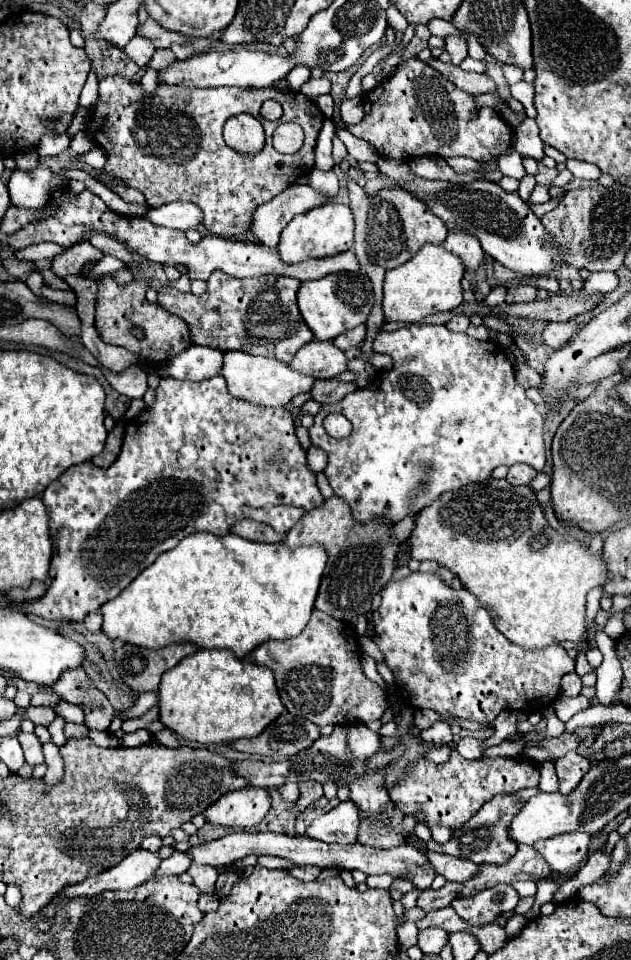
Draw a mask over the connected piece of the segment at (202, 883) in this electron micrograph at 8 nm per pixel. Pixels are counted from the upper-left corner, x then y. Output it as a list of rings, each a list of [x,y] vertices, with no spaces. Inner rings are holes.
[[[192,865],[188,869],[188,873],[192,875],[194,879],[194,885],[206,893],[206,895],[214,895],[216,891],[216,879],[218,879],[218,871],[214,867],[198,867],[198,865]]]

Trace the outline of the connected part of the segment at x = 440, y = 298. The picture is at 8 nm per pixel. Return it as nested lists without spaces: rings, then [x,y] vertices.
[[[424,245],[418,251],[418,255],[414,255],[408,263],[400,265],[398,269],[386,271],[384,289],[382,289],[384,321],[418,323],[426,315],[456,309],[464,301],[460,287],[462,277],[464,277],[464,265],[454,253],[438,245]]]

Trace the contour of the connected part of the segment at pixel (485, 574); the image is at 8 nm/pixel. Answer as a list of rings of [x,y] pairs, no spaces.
[[[486,479],[482,483],[470,483],[470,485],[464,485],[460,487],[458,491],[450,491],[450,493],[444,493],[438,501],[434,501],[430,507],[422,509],[416,519],[414,519],[414,531],[410,535],[410,555],[412,559],[418,559],[418,561],[436,561],[440,565],[444,565],[448,571],[452,571],[460,583],[464,585],[464,589],[468,589],[478,601],[482,607],[486,607],[488,611],[492,611],[492,621],[496,625],[496,629],[506,637],[510,639],[512,643],[516,643],[518,647],[524,647],[524,649],[544,649],[546,645],[552,645],[554,641],[560,643],[560,641],[572,641],[572,643],[580,643],[582,635],[586,633],[586,623],[584,623],[584,611],[586,611],[586,593],[596,587],[596,585],[604,585],[606,583],[606,565],[602,559],[594,557],[590,553],[588,547],[582,547],[580,541],[576,541],[574,537],[564,537],[560,533],[556,533],[544,513],[542,513],[542,507],[534,495],[534,491],[530,487],[514,487],[510,485],[506,479]]]

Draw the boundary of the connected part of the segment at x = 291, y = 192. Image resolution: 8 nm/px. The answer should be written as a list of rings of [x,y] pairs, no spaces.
[[[290,185],[282,195],[276,195],[272,201],[262,203],[250,223],[250,231],[262,245],[276,247],[280,241],[282,229],[300,213],[306,213],[328,199],[316,193],[310,185]]]

